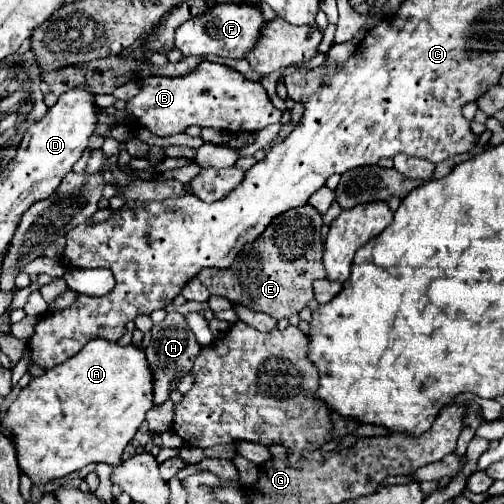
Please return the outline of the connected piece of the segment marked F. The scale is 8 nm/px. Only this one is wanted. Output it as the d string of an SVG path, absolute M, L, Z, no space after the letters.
M216 4L206 14L190 18L176 28L176 48L184 56L224 56L224 58L244 58L244 54L256 44L260 36L260 26L264 26L262 12L250 4Z

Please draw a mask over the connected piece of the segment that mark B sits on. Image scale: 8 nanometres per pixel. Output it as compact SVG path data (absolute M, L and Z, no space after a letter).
M200 62L192 72L176 78L152 76L140 80L140 92L126 100L132 128L146 128L156 136L172 136L184 132L188 126L218 128L222 132L260 132L262 128L280 122L282 112L274 108L260 82L252 82L234 68Z

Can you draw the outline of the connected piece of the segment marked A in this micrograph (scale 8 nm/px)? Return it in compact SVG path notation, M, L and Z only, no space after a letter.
M90 340L76 356L72 356L70 360L66 360L64 364L58 364L50 370L46 370L44 376L38 376L38 378L32 378L30 384L26 388L22 388L18 400L14 400L6 412L6 416L2 418L2 432L12 440L14 448L16 448L16 458L18 458L18 466L20 466L20 472L26 474L32 484L36 486L44 486L48 484L50 480L54 478L62 478L62 476L68 476L80 468L84 468L86 464L98 464L98 462L104 462L104 464L110 464L110 466L116 466L122 462L122 452L126 448L126 444L134 438L138 426L144 422L144 416L146 412L152 408L152 372L148 370L148 364L144 362L144 350L142 348L136 348L136 346L120 346L120 344L114 344L114 342L108 342L108 340Z

